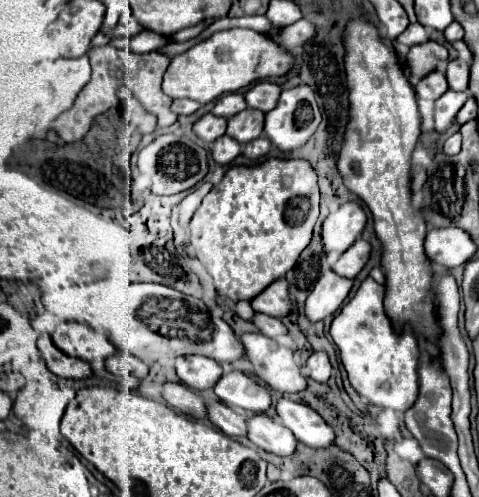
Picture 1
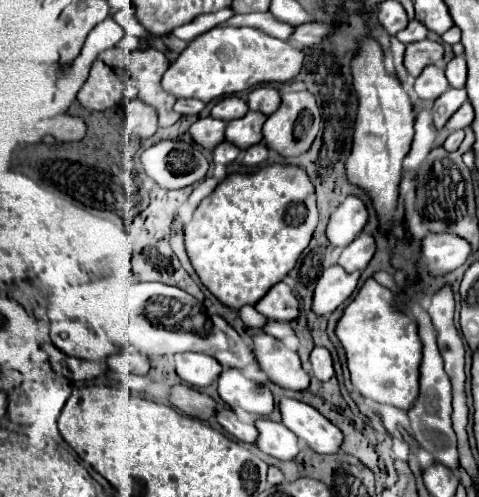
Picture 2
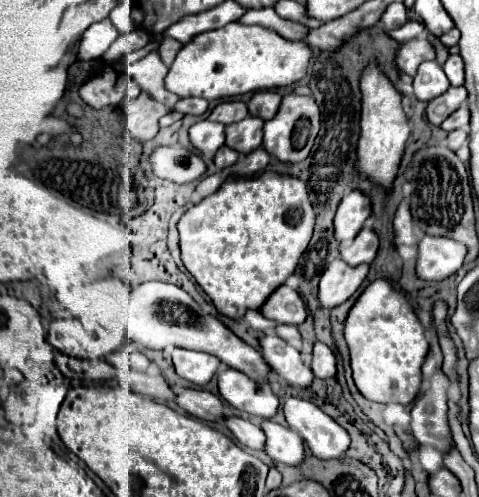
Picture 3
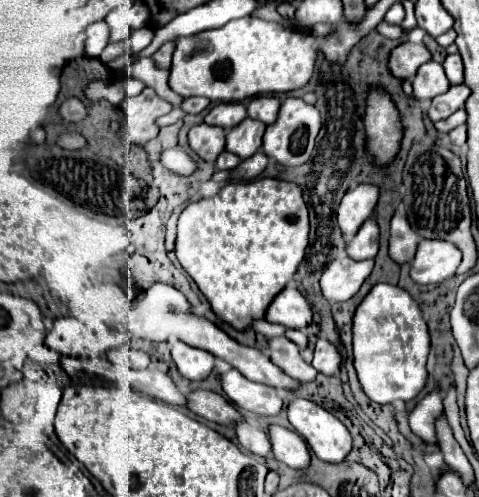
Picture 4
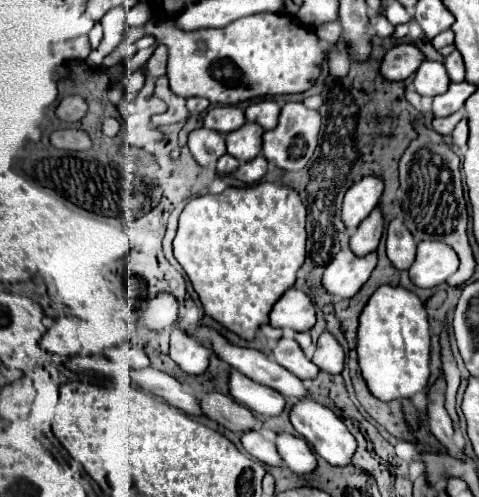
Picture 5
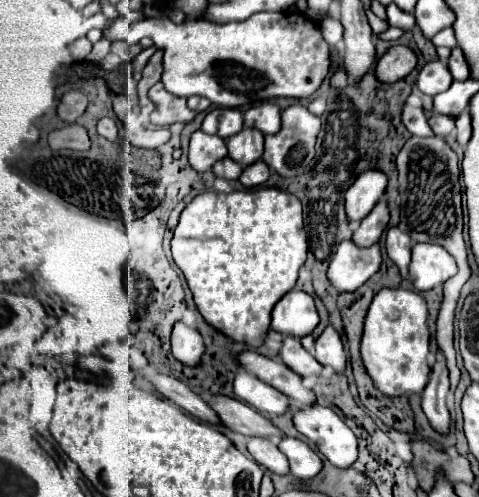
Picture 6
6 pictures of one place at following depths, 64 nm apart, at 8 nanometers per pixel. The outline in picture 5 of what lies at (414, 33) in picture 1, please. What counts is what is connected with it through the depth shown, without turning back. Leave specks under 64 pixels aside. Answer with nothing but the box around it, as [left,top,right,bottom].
[370,14,394,36]

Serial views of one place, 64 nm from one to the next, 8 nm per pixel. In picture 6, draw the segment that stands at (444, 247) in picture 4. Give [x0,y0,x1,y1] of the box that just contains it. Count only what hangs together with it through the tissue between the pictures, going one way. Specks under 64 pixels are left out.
[410,244,456,290]

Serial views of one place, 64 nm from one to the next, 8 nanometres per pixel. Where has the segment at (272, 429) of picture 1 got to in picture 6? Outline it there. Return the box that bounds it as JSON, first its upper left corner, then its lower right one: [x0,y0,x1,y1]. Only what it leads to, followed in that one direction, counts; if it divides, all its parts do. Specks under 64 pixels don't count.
[278,436,322,480]

